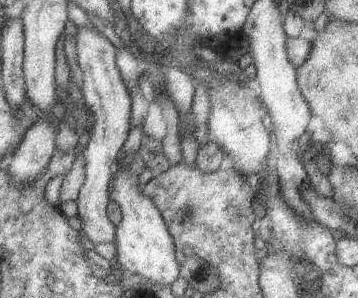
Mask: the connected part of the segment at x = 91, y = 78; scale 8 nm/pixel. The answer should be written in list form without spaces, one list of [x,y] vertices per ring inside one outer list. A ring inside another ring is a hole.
[[[78,26],[75,35],[75,54],[77,64],[82,71],[82,95],[85,107],[89,110],[93,122],[90,137],[83,150],[85,178],[75,199],[77,205],[76,223],[81,237],[86,237],[93,244],[110,244],[115,225],[110,223],[106,206],[110,201],[108,184],[113,174],[114,160],[120,147],[126,141],[130,113],[130,96],[122,83],[122,78],[114,64],[115,47],[95,28]]]

